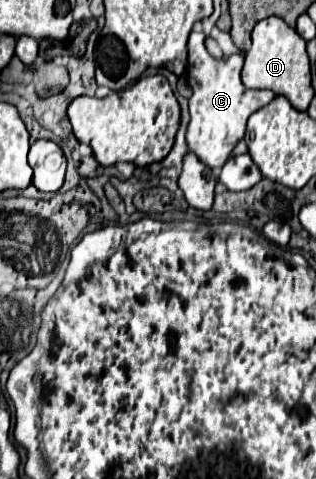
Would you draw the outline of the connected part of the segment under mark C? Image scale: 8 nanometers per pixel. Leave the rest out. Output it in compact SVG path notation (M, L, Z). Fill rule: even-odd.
M192 32L188 40L188 84L192 88L190 96L190 124L186 132L188 148L214 172L218 172L224 162L232 156L232 150L246 134L248 118L272 102L276 96L272 90L250 90L242 84L244 54L236 52L228 58L214 58L206 50L206 34Z

